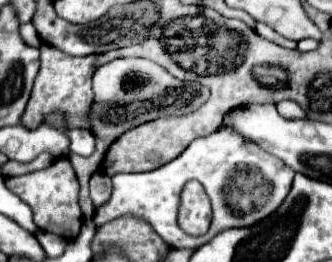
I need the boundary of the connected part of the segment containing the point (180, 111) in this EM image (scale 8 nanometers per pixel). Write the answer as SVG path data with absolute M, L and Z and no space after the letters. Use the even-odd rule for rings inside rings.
M113 59L101 65L97 69L97 75L93 75L93 93L95 93L95 101L89 109L89 123L91 123L91 133L95 135L97 141L95 153L85 158L73 153L68 155L83 193L79 197L79 205L83 217L89 220L96 211L90 198L89 181L93 173L99 169L109 145L119 135L141 123L153 121L163 115L187 115L195 111L201 103L205 103L209 95L209 91L203 85L195 81L179 81L149 59Z

